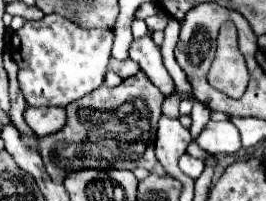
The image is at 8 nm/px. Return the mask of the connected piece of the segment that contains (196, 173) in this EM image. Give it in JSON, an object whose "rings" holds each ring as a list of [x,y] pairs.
{"rings":[[[184,153],[182,157],[180,157],[180,171],[182,173],[186,173],[188,177],[192,177],[192,179],[198,179],[200,175],[202,175],[202,171],[204,171],[204,163],[200,161],[200,159],[194,159],[194,157],[190,157],[188,153]]]}

